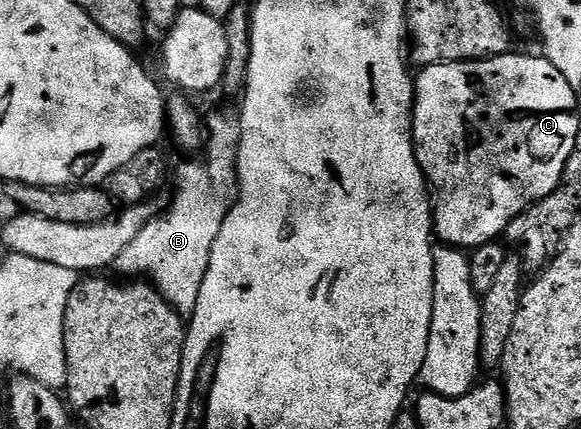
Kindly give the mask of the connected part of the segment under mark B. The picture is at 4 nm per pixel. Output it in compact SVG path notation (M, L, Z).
M214 112L204 120L204 151L202 160L190 158L187 164L178 168L178 193L170 200L166 212L158 217L147 219L144 230L136 234L136 239L120 253L120 258L112 265L122 278L145 278L153 284L155 292L163 296L178 315L189 318L196 310L196 298L200 298L200 286L204 286L204 274L208 274L208 262L212 258L212 246L224 218L238 201L238 143L242 129L239 121L230 112Z

